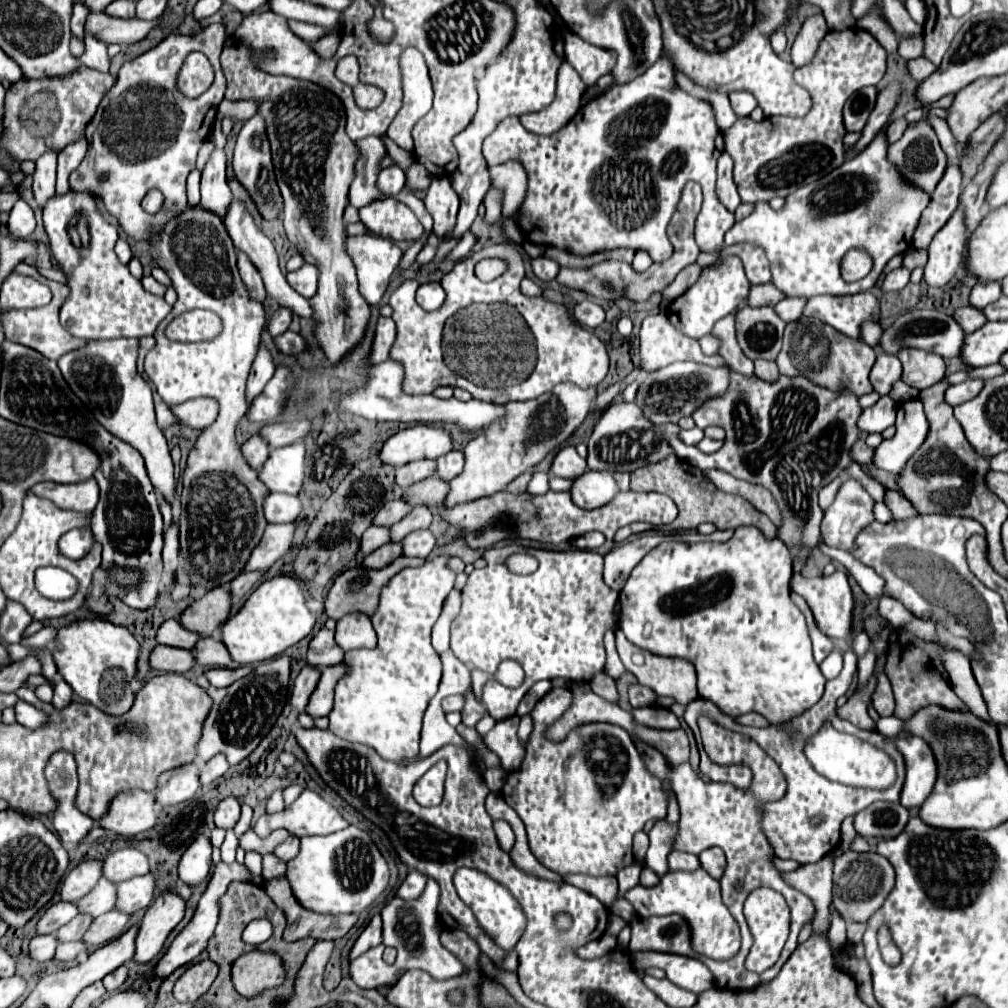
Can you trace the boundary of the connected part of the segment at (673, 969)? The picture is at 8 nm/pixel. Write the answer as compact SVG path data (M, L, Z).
M641 952L641 954L633 954L631 960L633 960L633 968L641 972L645 972L651 966L665 970L667 978L673 984L689 992L701 994L709 988L715 988L713 974L703 962L695 958L685 958L679 954L665 954L665 952Z

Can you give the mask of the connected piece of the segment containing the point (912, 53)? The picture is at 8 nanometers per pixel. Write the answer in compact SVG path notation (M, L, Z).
M917 36L917 38L911 38L911 40L905 40L905 42L901 42L899 40L899 54L903 56L903 58L917 58L917 56L921 56L921 46L923 46L923 42L921 42L921 36Z

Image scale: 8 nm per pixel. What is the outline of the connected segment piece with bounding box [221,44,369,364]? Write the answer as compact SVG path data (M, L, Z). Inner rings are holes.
M241 44L223 48L221 66L227 78L227 100L257 98L261 102L259 114L267 122L275 176L283 196L287 238L321 272L319 290L309 300L313 308L313 336L335 364L361 340L369 320L369 304L359 294L355 266L345 246L347 224L343 212L349 206L355 162L361 156L359 146L345 134L345 106L337 96L323 96L323 88L315 82L271 76L257 70Z

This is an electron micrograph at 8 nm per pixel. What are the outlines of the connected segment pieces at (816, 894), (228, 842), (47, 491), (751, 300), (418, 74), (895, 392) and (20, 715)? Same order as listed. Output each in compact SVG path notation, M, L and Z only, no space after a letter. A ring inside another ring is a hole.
M843 850L827 854L815 864L801 866L795 872L783 874L783 878L797 890L805 892L815 904L813 936L823 936L829 942L829 906L831 906L831 886L833 886L833 856L841 856Z
M229 830L227 836L225 836L225 842L223 842L223 846L221 846L221 858L223 858L227 864L233 864L233 862L235 862L235 850L237 850L237 846L239 846L239 840L237 840L237 836L233 834L233 830Z
M89 478L89 482L79 484L41 482L33 486L33 492L53 500L57 506L63 506L65 510L77 510L77 512L93 512L99 500L99 486L95 478Z
M761 284L761 286L753 286L751 292L749 292L749 298L747 298L747 304L749 306L775 306L777 302L781 302L785 298L785 294L773 284Z
M409 47L401 55L401 84L403 84L403 106L389 126L389 138L405 150L413 150L411 130L419 118L427 114L433 102L431 78L423 55Z
M897 380L889 392L889 396L895 400L895 402L905 402L905 400L911 400L911 398L917 398L919 396L919 390L907 386L903 380Z
M19 700L15 704L15 714L17 714L17 722L21 726L25 726L25 728L31 728L31 730L41 728L41 726L45 726L49 722L49 716L45 712L37 710L35 706L31 706L31 704L23 702L23 700Z

